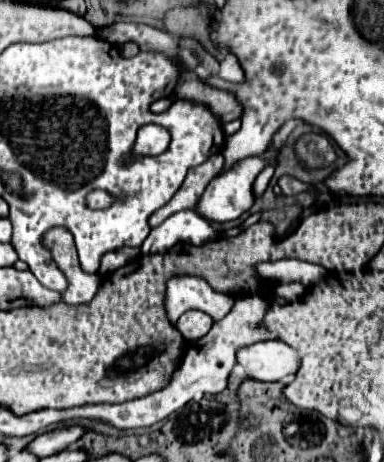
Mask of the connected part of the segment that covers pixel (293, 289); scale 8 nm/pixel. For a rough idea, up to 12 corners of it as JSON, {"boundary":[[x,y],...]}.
{"boundary":[[298,282],[278,285],[275,293],[288,301],[302,296],[305,288]]}

